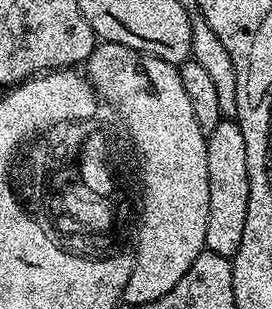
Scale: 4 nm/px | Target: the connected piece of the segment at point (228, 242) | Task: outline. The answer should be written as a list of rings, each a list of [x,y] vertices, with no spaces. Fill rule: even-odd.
[[[222,118],[214,130],[206,133],[206,170],[210,178],[210,214],[206,218],[207,251],[235,256],[238,246],[242,246],[242,230],[246,230],[246,206],[250,206],[250,174],[246,170],[246,138],[242,138],[239,123],[232,118]]]

